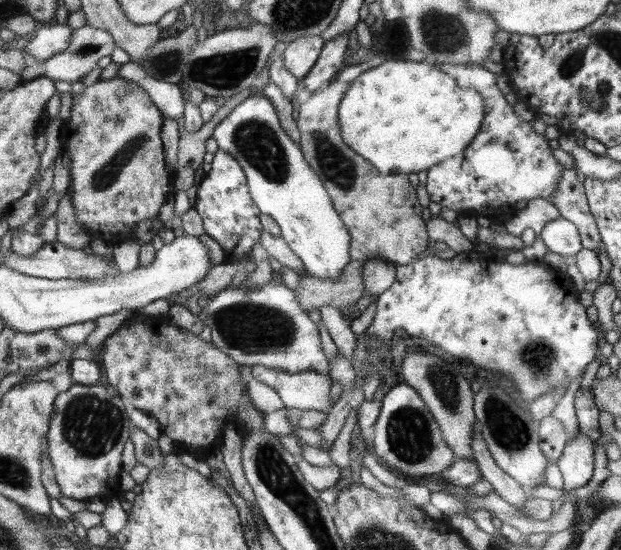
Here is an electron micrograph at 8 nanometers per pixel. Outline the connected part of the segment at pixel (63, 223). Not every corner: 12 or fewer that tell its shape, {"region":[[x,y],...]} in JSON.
{"region":[[63,194],[53,215],[57,240],[68,248],[90,246],[74,216],[72,195]]}

